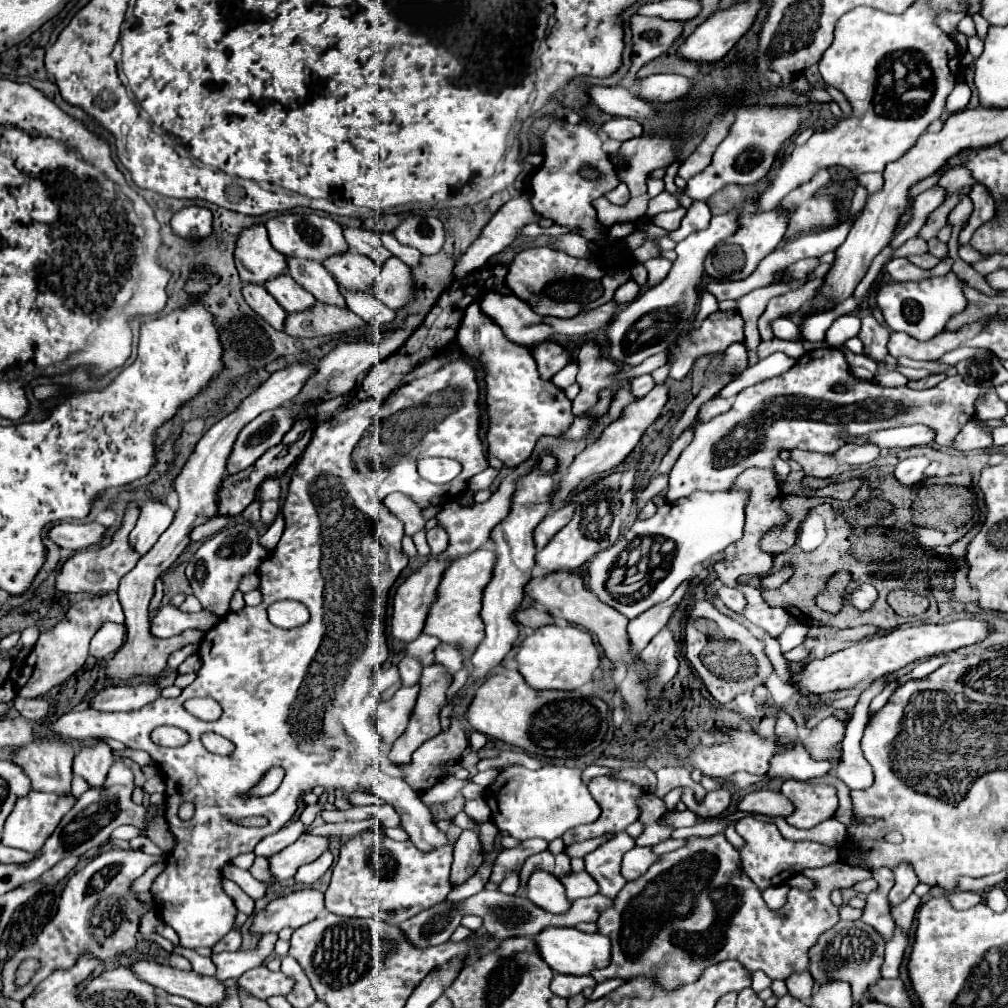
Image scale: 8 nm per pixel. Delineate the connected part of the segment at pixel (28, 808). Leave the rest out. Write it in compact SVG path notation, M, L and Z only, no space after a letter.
M30 791L28 797L18 799L18 803L14 805L14 811L8 815L2 843L8 847L28 851L28 853L38 853L44 845L44 839L48 839L52 835L52 831L58 827L62 817L74 807L76 801L78 799L72 793L70 795L50 795L50 793Z

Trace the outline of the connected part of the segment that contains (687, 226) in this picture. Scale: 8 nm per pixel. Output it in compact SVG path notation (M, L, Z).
M694 201L694 203L690 205L686 217L682 219L680 229L676 229L676 231L670 233L670 239L678 243L678 241L686 239L690 233L700 231L700 229L706 229L708 223L710 223L710 217L712 217L712 215L710 215L708 205L706 205L704 201Z

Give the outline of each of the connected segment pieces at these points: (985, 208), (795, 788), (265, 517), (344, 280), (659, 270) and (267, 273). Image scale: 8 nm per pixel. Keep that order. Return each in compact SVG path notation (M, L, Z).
M978 183L978 185L972 187L970 199L972 199L972 203L974 203L974 209L972 209L972 215L970 215L968 225L960 231L960 237L958 237L958 243L960 243L962 247L968 245L972 233L974 233L982 223L990 221L990 219L994 217L994 213L996 213L996 211L992 211L994 197L992 197L992 193L990 193L982 183Z
M784 781L780 793L794 805L794 813L790 813L786 821L798 829L812 829L818 823L832 819L838 811L836 789L830 785Z
M274 499L274 501L264 501L262 503L262 521L274 521L276 513L278 513L278 507L280 507L280 501Z
M350 249L346 255L334 255L334 259L326 259L322 265L344 289L368 291L374 287L380 275L378 265L370 263L366 255L358 255L354 249Z
M654 257L654 259L644 261L644 267L648 271L648 285L658 285L668 275L672 261L662 259L662 257Z
M264 223L250 225L238 235L236 267L246 283L258 283L280 275L286 269L286 257L274 251Z

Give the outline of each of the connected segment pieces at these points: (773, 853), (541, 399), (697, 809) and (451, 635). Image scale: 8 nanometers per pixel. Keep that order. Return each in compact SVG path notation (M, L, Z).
M746 815L744 819L740 819L736 827L738 827L740 837L744 837L746 841L746 847L740 849L742 869L760 891L772 887L774 877L776 877L776 885L782 885L792 875L798 875L804 869L818 869L818 867L826 867L838 861L836 849L830 849L820 843L812 843L812 841L788 841L778 833L778 829L772 823L762 823L754 819L752 815Z
M480 303L468 305L456 337L458 337L460 349L464 349L466 355L478 357L486 369L486 405L488 405L488 417L490 417L488 453L492 457L498 457L508 467L518 467L520 463L530 459L530 455L536 447L536 441L542 435L554 435L556 437L556 435L562 435L562 431L566 431L572 425L572 419L574 419L572 401L564 395L562 389L556 389L550 381L544 381L538 375L538 365L536 365L536 359L532 357L530 349L516 345L516 343L510 343L504 337L502 329L480 309Z
M724 787L724 789L716 789L716 791L708 791L704 795L702 801L694 801L694 793L692 789L684 789L682 791L682 801L686 803L686 807L694 813L698 813L700 817L706 817L706 819L714 819L718 815L722 815L730 801L732 801L732 793Z
M488 547L472 551L470 555L464 555L464 557L458 557L456 561L452 561L448 565L448 569L444 571L442 579L440 579L440 585L436 589L436 599L434 599L434 603L430 605L430 611L428 611L424 633L434 635L444 643L460 645L464 649L464 661L466 661L466 667L456 673L456 677L453 678L453 682L447 691L447 703L440 712L442 730L449 728L450 718L454 714L453 697L468 681L468 675L470 675L470 669L472 669L470 667L470 653L474 653L478 643L484 639L484 625L482 625L482 619L480 619L482 591L484 591L488 579L492 577L494 561L496 561L496 555Z

